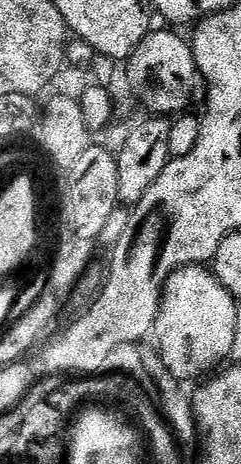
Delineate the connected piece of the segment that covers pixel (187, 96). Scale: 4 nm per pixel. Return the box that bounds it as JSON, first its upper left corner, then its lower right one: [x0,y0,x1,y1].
[126,29,200,116]

